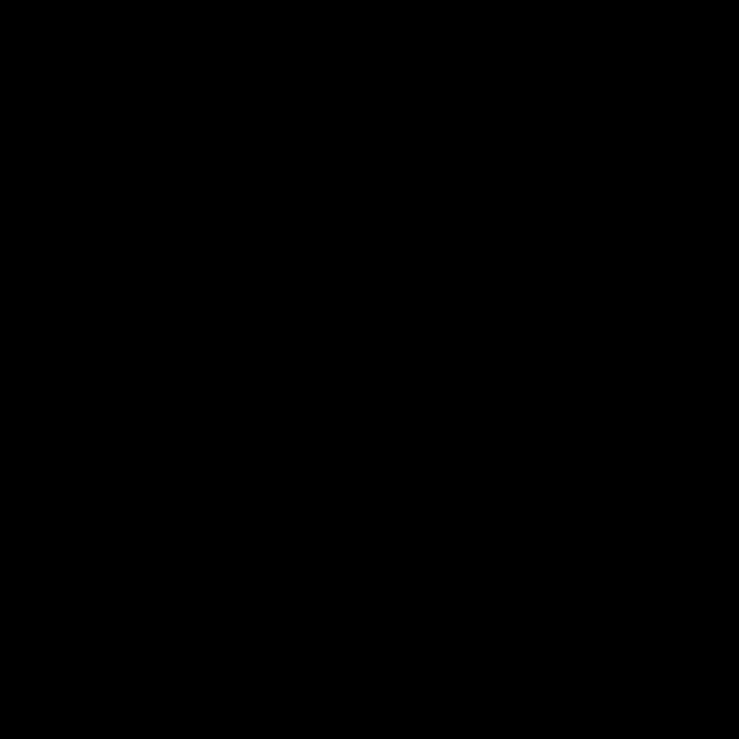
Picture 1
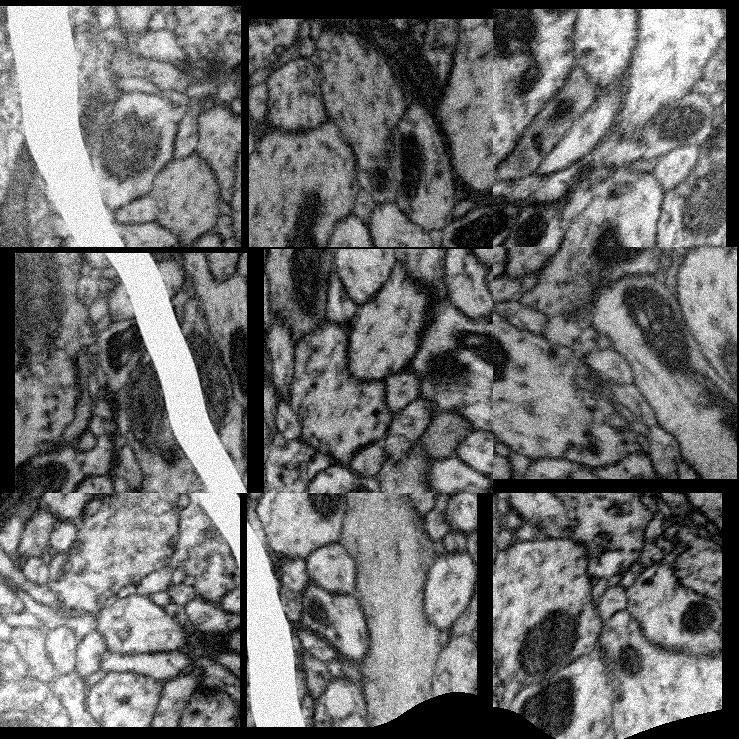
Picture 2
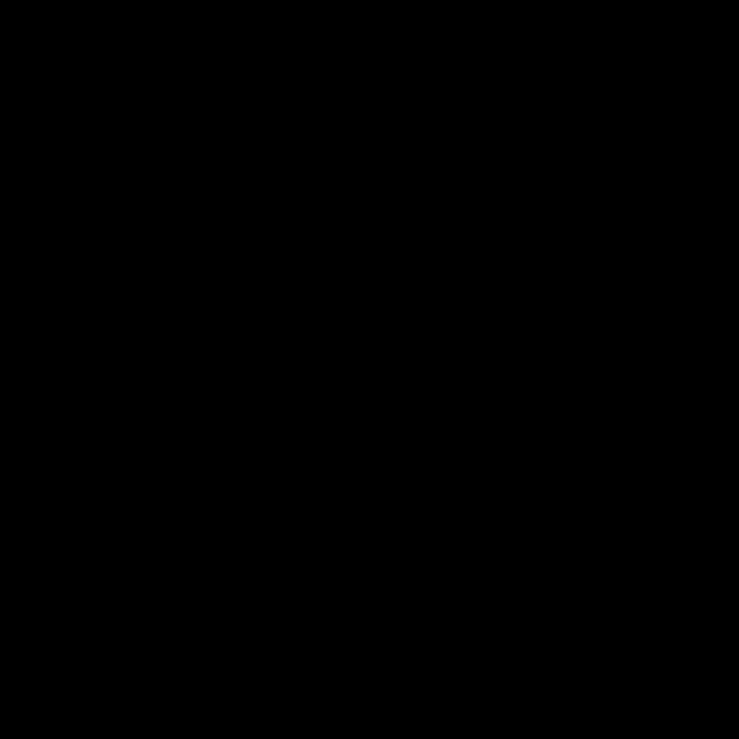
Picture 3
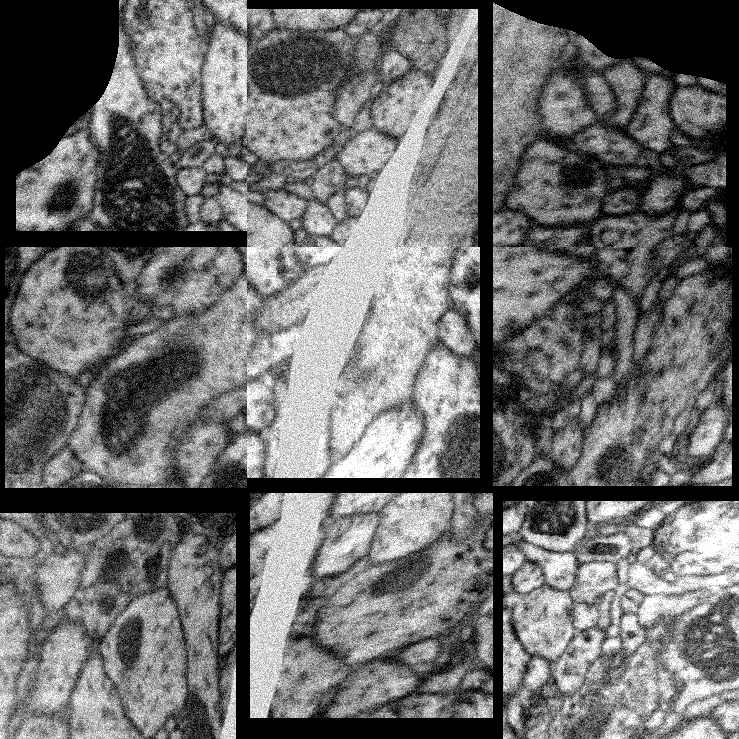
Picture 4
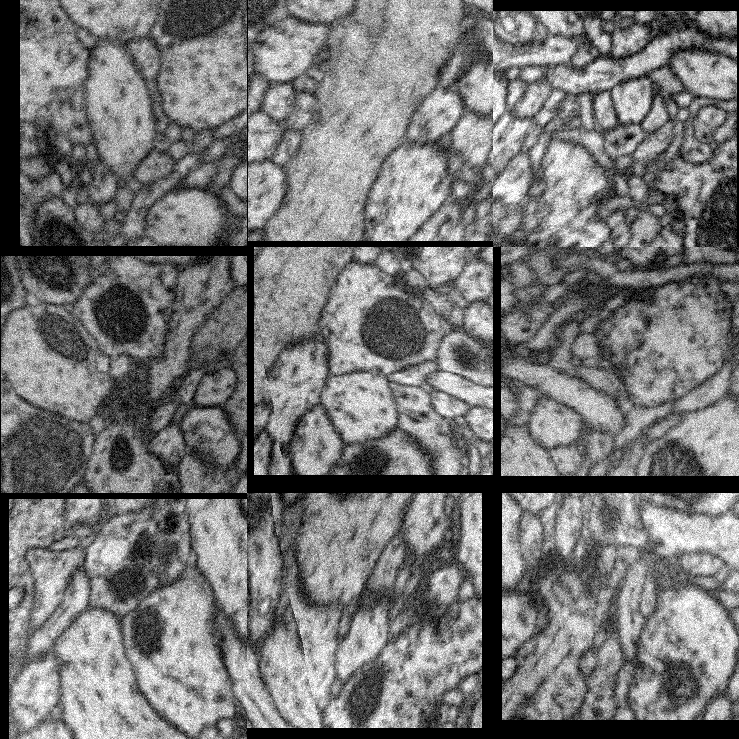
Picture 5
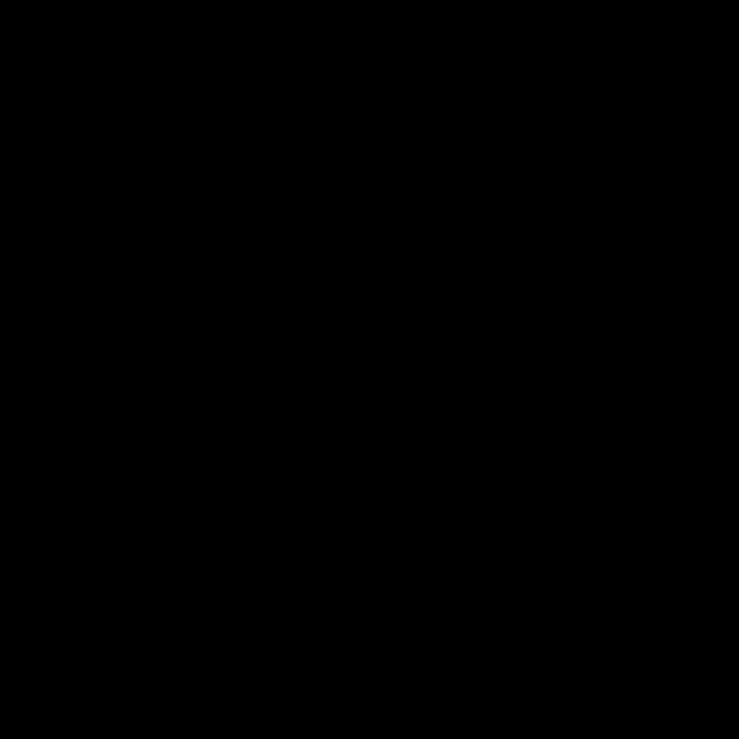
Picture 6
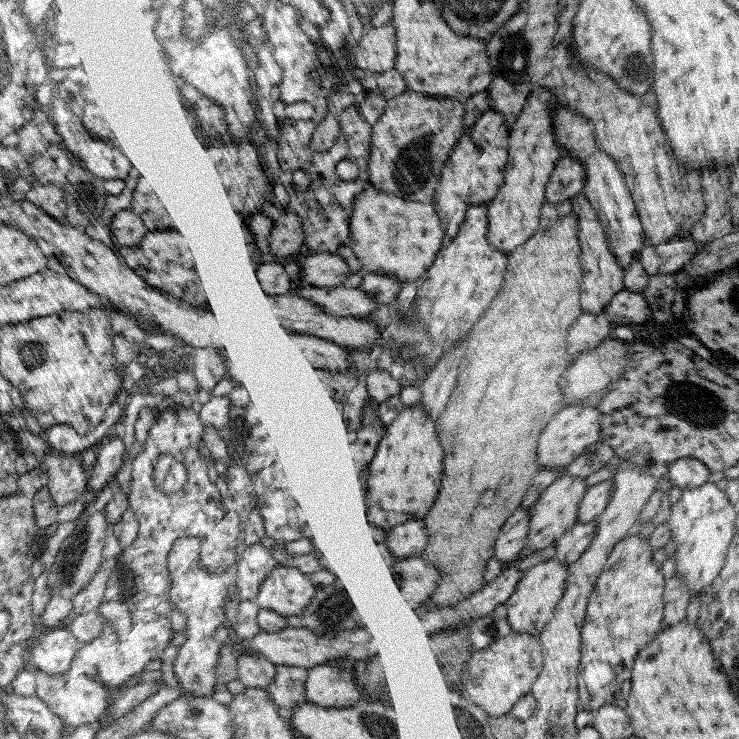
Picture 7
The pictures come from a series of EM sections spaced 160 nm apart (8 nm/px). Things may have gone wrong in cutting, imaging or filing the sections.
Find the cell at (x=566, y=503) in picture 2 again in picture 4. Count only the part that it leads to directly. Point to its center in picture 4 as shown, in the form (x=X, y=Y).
(x=287, y=206)

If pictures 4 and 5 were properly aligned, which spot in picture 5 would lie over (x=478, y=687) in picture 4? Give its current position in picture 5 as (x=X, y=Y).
(x=455, y=582)

